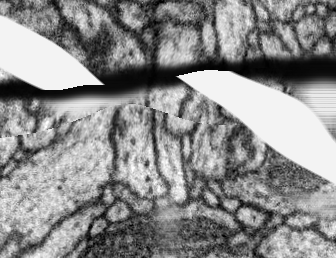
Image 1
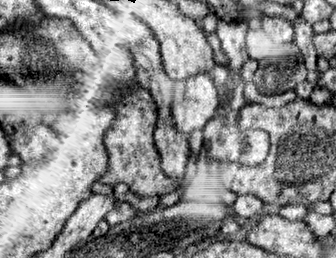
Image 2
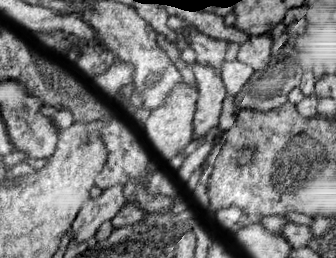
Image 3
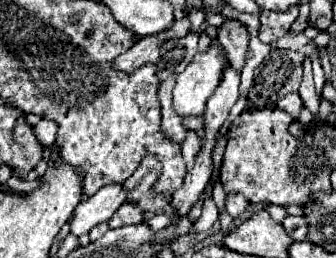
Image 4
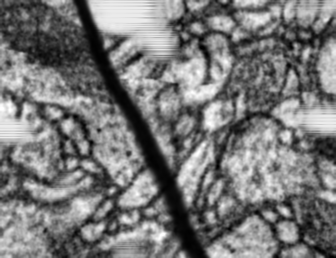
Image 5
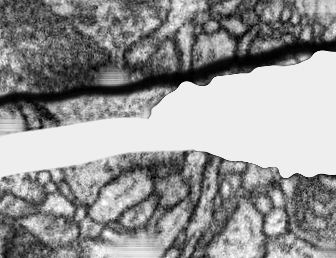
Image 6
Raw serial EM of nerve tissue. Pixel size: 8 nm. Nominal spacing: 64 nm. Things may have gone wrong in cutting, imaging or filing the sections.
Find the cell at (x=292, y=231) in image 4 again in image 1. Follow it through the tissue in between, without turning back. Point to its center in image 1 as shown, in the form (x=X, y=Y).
(x=332, y=229)

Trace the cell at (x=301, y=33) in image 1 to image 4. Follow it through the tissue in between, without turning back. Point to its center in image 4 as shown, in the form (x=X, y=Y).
(x=322, y=19)

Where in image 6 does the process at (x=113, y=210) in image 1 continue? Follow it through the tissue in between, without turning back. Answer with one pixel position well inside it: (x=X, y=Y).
(x=138, y=217)

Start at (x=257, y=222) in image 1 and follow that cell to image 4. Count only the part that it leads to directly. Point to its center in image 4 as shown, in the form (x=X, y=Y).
(x=236, y=205)

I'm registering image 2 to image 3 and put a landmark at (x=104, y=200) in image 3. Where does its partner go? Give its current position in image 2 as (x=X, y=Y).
(x=100, y=196)

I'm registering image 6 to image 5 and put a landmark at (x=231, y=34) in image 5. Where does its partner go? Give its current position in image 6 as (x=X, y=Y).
(x=255, y=32)

